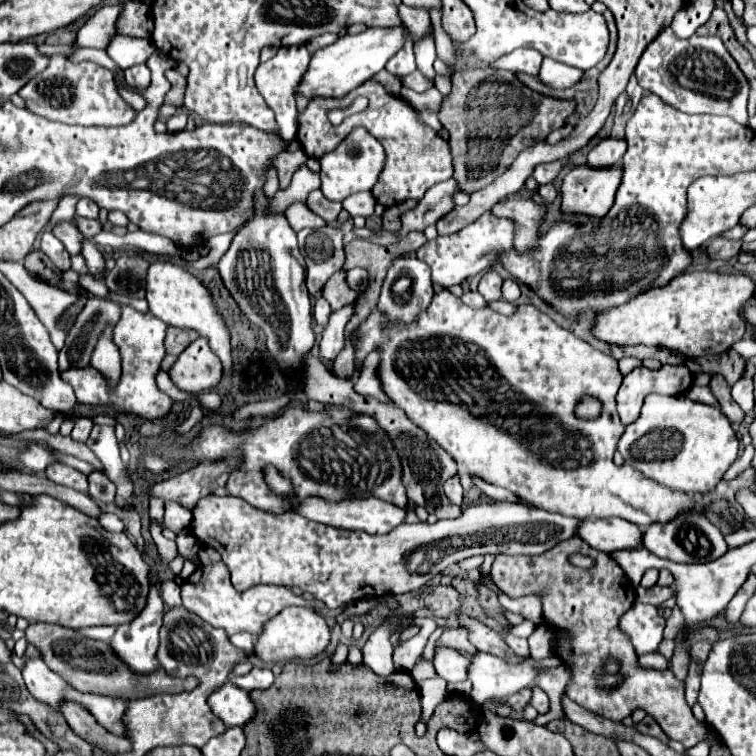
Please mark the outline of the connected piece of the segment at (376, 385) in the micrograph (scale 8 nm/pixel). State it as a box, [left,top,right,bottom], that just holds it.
[355,352,389,402]

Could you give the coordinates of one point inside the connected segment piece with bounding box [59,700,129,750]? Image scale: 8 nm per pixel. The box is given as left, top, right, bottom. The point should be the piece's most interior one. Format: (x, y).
(78, 717)

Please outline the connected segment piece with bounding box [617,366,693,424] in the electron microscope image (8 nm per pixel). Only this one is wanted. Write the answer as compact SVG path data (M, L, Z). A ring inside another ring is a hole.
M637 366L631 370L619 388L617 394L617 408L623 424L631 424L639 418L643 400L647 394L667 394L667 396L679 396L691 388L693 374L687 366L661 366L659 370L649 370L645 366Z

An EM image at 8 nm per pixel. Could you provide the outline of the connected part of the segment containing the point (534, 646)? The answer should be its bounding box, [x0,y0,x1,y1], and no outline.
[529,624,553,660]

